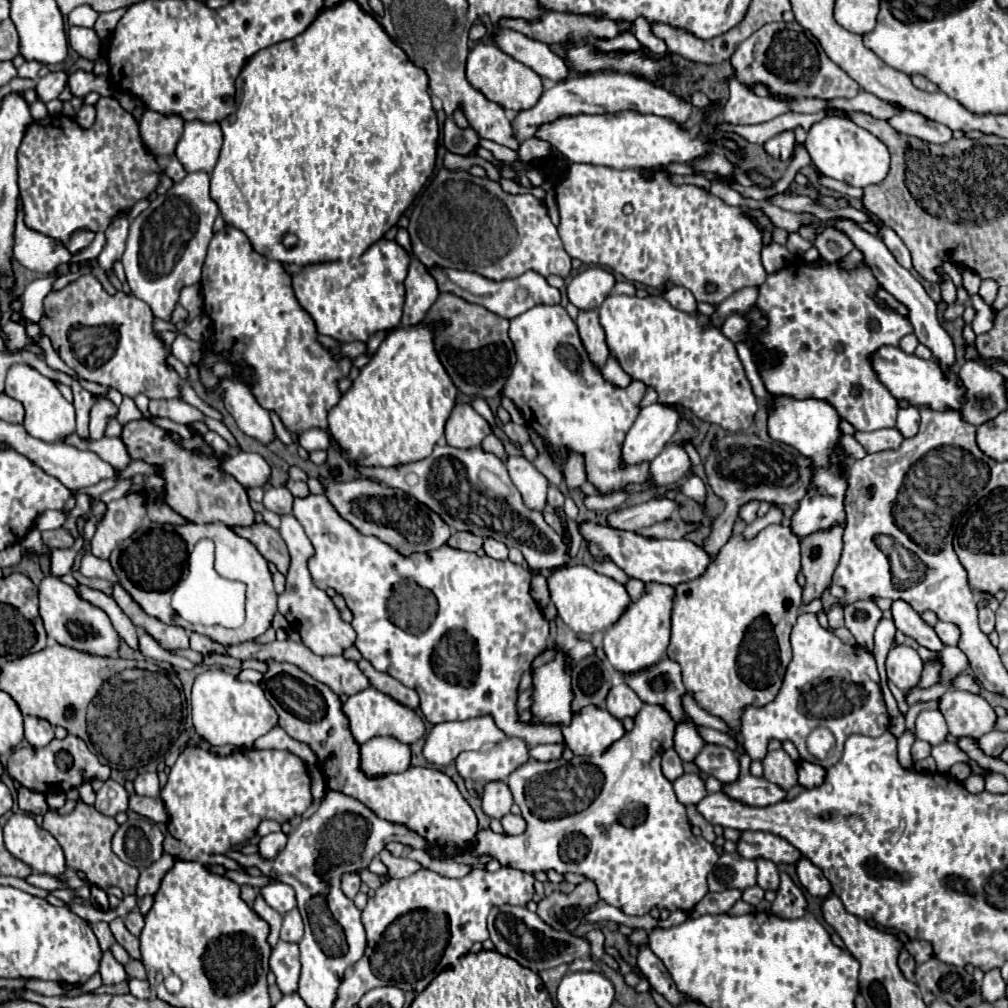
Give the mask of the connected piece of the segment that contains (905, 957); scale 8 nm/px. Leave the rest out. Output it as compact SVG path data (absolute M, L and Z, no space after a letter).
M900 948L898 966L900 966L902 974L904 974L908 980L914 980L914 968L916 968L916 962L914 962L914 958L908 954L908 950L906 950L906 948Z

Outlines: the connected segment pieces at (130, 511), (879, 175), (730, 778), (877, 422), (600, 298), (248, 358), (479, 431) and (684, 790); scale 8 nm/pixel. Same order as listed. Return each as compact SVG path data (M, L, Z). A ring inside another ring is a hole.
M132 494L128 498L112 500L108 504L104 520L98 524L96 534L90 542L92 554L100 558L108 558L118 540L130 538L138 528L146 530L148 522L150 520L146 518L142 494Z
M840 116L822 118L820 122L812 124L804 144L808 148L808 154L814 162L814 166L822 174L842 180L848 186L866 188L868 184L880 184L880 180L884 180L884 176L888 174L888 168L890 168L890 154L888 154L886 144L880 142L868 130L856 126L848 118L840 118Z
M704 744L704 748L694 758L694 764L700 772L712 774L720 782L734 782L740 772L738 756L730 748L718 744Z
M820 260L820 266L808 268L806 264L796 264L796 268L784 268L776 274L770 274L764 284L760 286L760 296L756 300L756 308L760 308L768 320L770 326L762 334L758 342L748 340L748 320L734 312L730 314L724 324L722 332L732 342L746 342L754 354L754 360L758 364L760 378L768 392L774 394L790 394L796 398L820 398L828 400L840 414L842 420L850 422L856 432L874 432L882 428L894 428L896 426L896 414L898 414L898 400L876 380L876 374L870 366L870 354L876 352L876 348L884 344L898 346L900 338L912 332L912 324L908 324L908 318L900 316L892 308L878 308L874 302L876 296L876 278L866 266L854 268L854 270L842 270L838 264ZM760 352L782 352L782 362L772 368L764 368L760 364Z
M586 268L568 284L568 298L578 310L598 310L612 294L616 278L606 268Z
M226 226L210 240L208 254L202 266L200 288L204 298L202 310L212 320L212 334L204 348L206 354L216 354L232 366L242 364L250 368L254 378L254 382L250 384L250 392L254 394L256 402L266 410L274 410L290 434L300 436L310 428L328 430L328 410L334 408L342 396L338 390L338 380L348 376L352 360L336 360L332 352L318 342L316 324L312 316L298 304L292 290L292 278L284 270L284 266L254 252L250 240L242 230Z
M456 404L446 422L446 442L454 448L476 448L492 434L490 424L468 404Z
M684 774L672 782L672 788L676 792L678 802L684 806L698 804L706 796L704 780L700 778L700 774Z

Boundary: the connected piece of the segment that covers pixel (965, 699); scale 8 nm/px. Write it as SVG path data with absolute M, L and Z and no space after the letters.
M946 692L940 698L940 712L944 714L948 730L954 738L980 738L996 728L994 708L972 692Z

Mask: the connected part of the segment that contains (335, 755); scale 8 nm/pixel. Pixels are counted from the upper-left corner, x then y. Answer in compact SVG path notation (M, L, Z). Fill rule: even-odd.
M268 662L268 666L270 670L264 674L260 686L278 712L280 726L294 740L308 744L318 754L320 770L326 780L326 790L344 792L372 808L378 818L414 830L428 842L426 854L432 860L440 858L442 854L456 858L458 854L470 852L470 846L476 842L478 820L462 794L452 796L458 788L450 776L434 768L410 766L402 774L388 774L376 780L368 780L364 772L360 772L358 744L352 740L348 718L342 714L340 698L330 688L324 688L324 684L312 680L312 676L300 672L300 668L292 664Z

